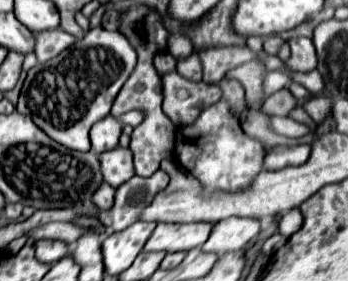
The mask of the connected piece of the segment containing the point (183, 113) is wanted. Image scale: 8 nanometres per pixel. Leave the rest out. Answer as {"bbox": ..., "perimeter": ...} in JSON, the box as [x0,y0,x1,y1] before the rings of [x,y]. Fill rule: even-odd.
{"bbox":[163,71,221,125],"perimeter":[[[177,71],[163,75],[163,113],[177,125],[191,125],[203,109],[221,99],[221,87],[209,83],[195,83],[181,77]],[[185,89],[187,97],[179,99],[179,91]]]}

